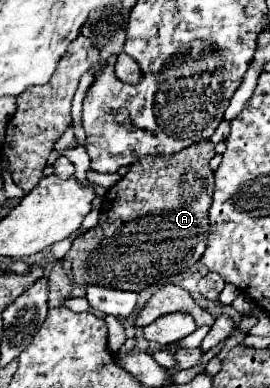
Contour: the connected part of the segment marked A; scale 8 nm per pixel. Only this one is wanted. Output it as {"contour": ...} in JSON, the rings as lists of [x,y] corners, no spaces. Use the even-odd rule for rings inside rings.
{"contour":[[[200,141],[192,147],[186,147],[178,155],[144,157],[132,163],[130,171],[106,193],[98,225],[88,233],[80,235],[66,253],[66,261],[72,263],[74,283],[94,283],[138,293],[150,285],[160,285],[168,277],[178,275],[190,269],[196,261],[200,261],[210,231],[208,209],[214,191],[214,171],[210,169],[210,159],[214,155],[214,143]]]}

